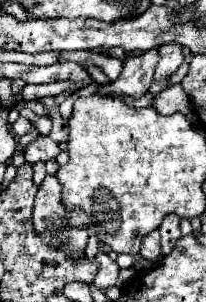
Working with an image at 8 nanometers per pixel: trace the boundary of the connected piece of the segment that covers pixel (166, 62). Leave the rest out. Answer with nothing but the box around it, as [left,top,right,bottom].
[155,42,185,80]

